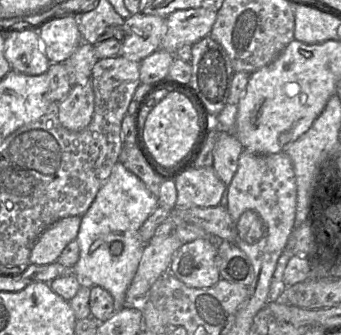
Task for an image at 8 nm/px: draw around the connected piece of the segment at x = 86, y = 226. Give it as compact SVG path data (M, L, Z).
M117 161L91 206L81 217L76 237L80 256L73 266L72 275L82 282L88 282L89 287L97 285L106 289L114 299L115 311L125 305L126 291L147 244L140 240L139 230L158 205L158 198L147 189L142 180Z

